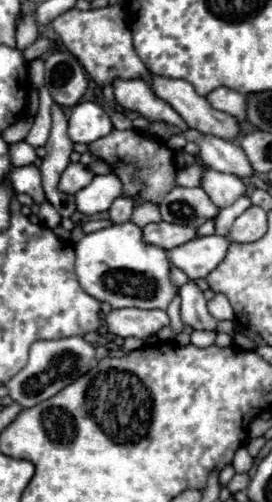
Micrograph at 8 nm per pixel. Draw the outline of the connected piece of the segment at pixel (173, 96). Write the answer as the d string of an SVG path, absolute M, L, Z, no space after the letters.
M152 77L148 81L152 91L168 101L174 111L186 121L190 129L198 129L206 135L216 135L222 139L234 139L240 133L240 121L224 111L214 109L206 97L198 95L188 81L180 79L166 79L166 77Z

